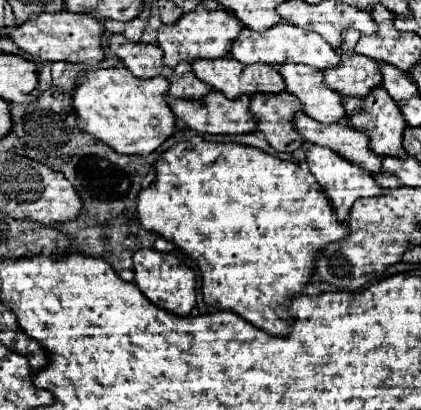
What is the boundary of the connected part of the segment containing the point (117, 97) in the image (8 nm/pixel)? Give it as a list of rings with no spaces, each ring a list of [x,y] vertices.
[[[125,67],[81,71],[73,89],[77,127],[117,153],[149,155],[175,131],[175,115],[165,101],[167,89],[165,77],[139,79]]]

